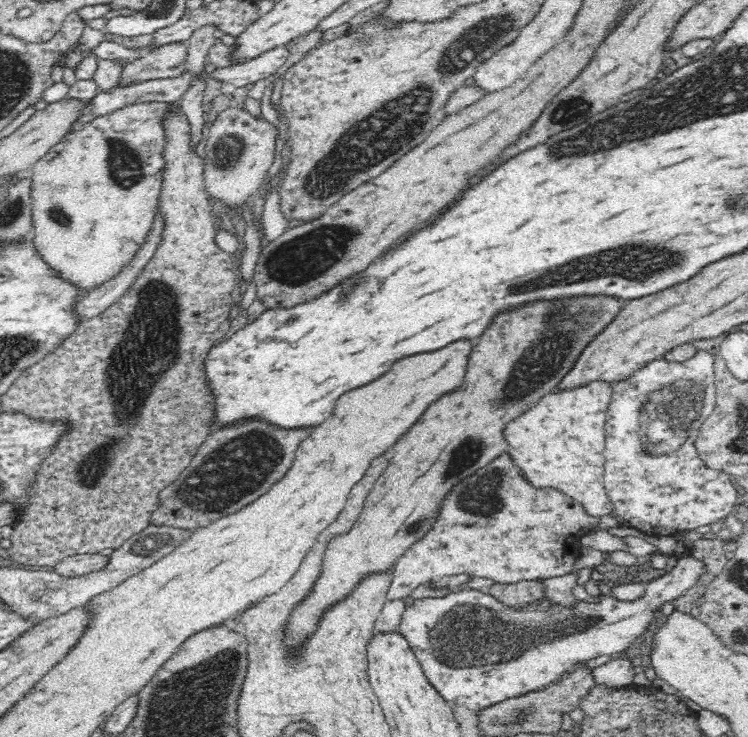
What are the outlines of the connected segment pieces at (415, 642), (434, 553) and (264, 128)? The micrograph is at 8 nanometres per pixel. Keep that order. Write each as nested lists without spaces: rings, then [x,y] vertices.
[[[684,556],[665,574],[647,581],[646,594],[642,598],[623,601],[600,594],[595,596],[594,602],[576,599],[570,607],[545,596],[521,607],[510,607],[490,593],[466,588],[452,591],[442,597],[414,599],[413,604],[405,608],[397,632],[406,637],[428,680],[446,701],[451,705],[462,704],[466,708],[480,711],[510,698],[518,698],[536,690],[540,692],[576,665],[596,656],[609,656],[614,652],[622,656],[632,652],[633,646],[650,624],[652,616],[659,616],[662,602],[671,601],[692,585],[696,585],[702,574],[704,565]]]
[[[506,452],[499,454],[486,466],[486,468],[482,468],[482,470],[476,470],[472,476],[468,476],[468,478],[462,478],[462,482],[458,482],[458,484],[454,484],[454,488],[450,488],[450,494],[446,494],[446,498],[442,500],[442,504],[440,504],[440,510],[438,510],[438,516],[436,516],[436,522],[432,524],[432,528],[430,528],[430,532],[426,532],[424,536],[421,536],[420,539],[414,541],[410,546],[402,553],[402,556],[396,560],[396,564],[393,567],[392,574],[392,582],[389,586],[388,590],[388,599],[399,599],[404,598],[410,595],[410,593],[420,586],[420,584],[424,584],[424,582],[428,582],[428,580],[438,580],[444,576],[458,576],[458,574],[467,574],[467,576],[480,576],[480,578],[488,578],[490,580],[494,580],[495,583],[500,584],[514,584],[523,580],[540,580],[548,579],[555,576],[563,576],[566,574],[570,574],[573,569],[575,558],[575,544],[584,536],[584,534],[588,534],[590,531],[600,531],[604,530],[606,533],[610,533],[610,535],[614,537],[619,537],[620,539],[624,539],[628,536],[639,537],[642,535],[640,531],[634,528],[629,528],[627,526],[616,526],[616,525],[605,525],[605,518],[600,518],[596,516],[591,516],[586,512],[583,508],[583,505],[580,502],[573,500],[570,496],[567,496],[562,491],[558,490],[558,488],[554,487],[535,487],[530,484],[528,480],[526,480],[526,476],[522,474],[522,470],[518,467],[518,464],[514,463],[514,459],[512,459],[512,455]]]
[[[228,108],[221,112],[208,128],[208,138],[204,144],[203,181],[209,200],[224,202],[230,208],[242,206],[260,188],[267,176],[268,168],[272,166],[275,152],[274,140],[276,140],[274,125],[270,125],[264,119],[254,119],[244,108]]]

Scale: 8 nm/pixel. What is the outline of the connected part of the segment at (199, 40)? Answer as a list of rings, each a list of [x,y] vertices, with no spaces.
[[[206,24],[194,30],[188,40],[186,65],[192,75],[203,73],[203,64],[208,61],[208,50],[213,46],[213,34],[219,29],[215,24]]]

